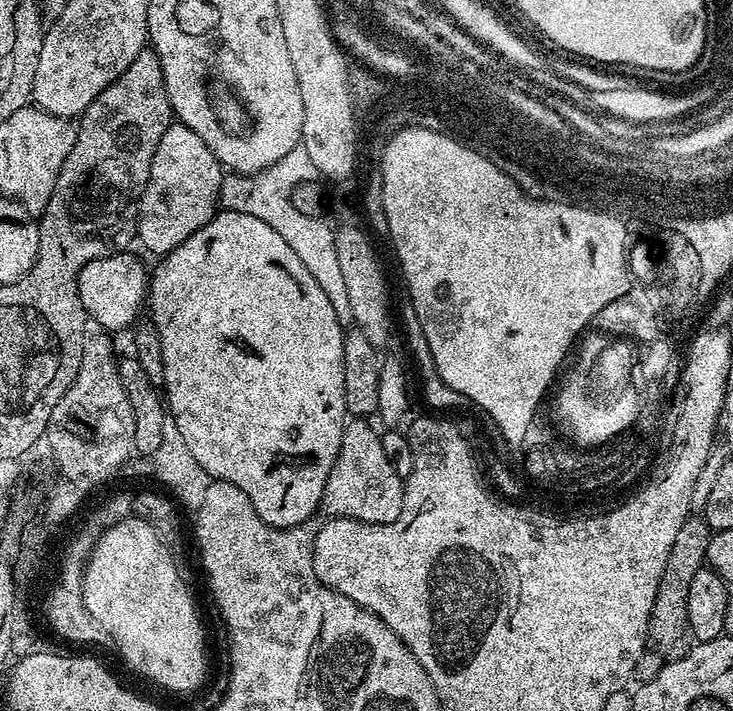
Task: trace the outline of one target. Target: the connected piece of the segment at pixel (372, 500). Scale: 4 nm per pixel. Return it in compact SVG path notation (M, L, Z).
M352 418L345 423L342 442L338 450L338 458L330 470L330 478L326 478L326 490L322 505L323 515L328 518L350 516L353 520L361 520L367 524L385 524L394 522L398 514L402 514L402 498L404 497L404 480L394 474L394 466L390 466L386 454L382 450L381 433L375 432L364 418Z

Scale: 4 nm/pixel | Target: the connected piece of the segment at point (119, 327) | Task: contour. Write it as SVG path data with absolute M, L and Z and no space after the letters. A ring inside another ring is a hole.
M117 254L103 256L94 262L86 262L78 274L78 298L85 313L101 324L101 329L117 334L125 328L131 329L137 323L136 315L142 312L148 294L149 269L136 256ZM109 328L109 329L108 329Z

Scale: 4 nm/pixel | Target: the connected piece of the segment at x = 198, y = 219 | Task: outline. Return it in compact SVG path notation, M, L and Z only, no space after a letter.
M179 122L169 124L166 134L162 134L162 142L158 142L158 150L154 150L150 174L140 191L136 218L138 244L159 258L186 242L194 230L206 226L216 215L220 183L225 175L225 169L218 158L214 158L210 146L206 146L194 130Z

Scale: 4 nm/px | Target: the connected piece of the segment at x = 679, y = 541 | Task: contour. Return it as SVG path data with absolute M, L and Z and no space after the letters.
M689 515L686 522L682 522L674 546L670 546L670 558L666 558L666 570L662 570L662 582L658 582L658 594L654 594L654 606L648 623L648 639L651 647L656 647L664 655L665 661L677 660L692 649L694 637L690 630L690 582L694 582L694 574L705 567L707 558L707 544L713 531L708 523L699 515Z

